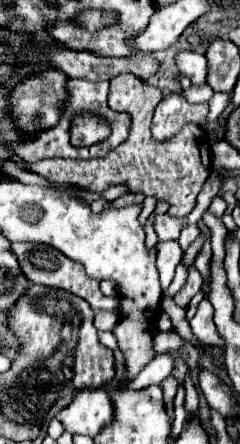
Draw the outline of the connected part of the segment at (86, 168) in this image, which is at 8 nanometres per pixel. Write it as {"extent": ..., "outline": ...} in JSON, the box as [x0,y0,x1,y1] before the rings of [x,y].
{"extent":[29,74,209,216],"outline":[[[119,74],[111,80],[109,90],[109,106],[111,110],[129,112],[133,118],[133,126],[129,138],[119,144],[107,158],[97,160],[65,160],[51,158],[41,160],[37,164],[29,164],[31,172],[41,174],[51,182],[73,182],[91,192],[103,192],[109,186],[127,186],[129,192],[143,192],[145,196],[153,196],[169,204],[169,216],[185,216],[195,206],[195,198],[201,192],[207,176],[209,176],[209,156],[201,156],[201,144],[205,142],[205,134],[193,126],[193,130],[181,130],[167,142],[157,142],[151,136],[151,120],[153,110],[163,98],[159,88],[145,84],[141,78],[133,74]]]}

